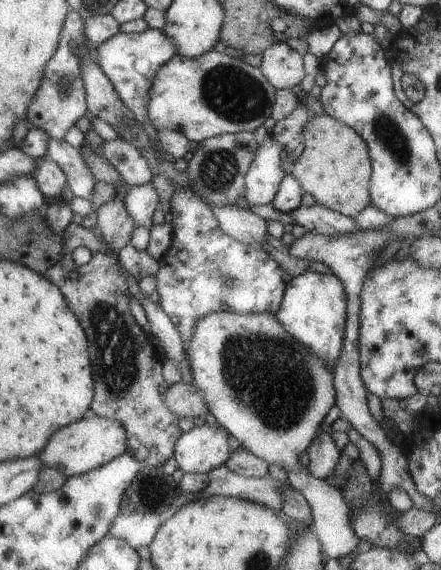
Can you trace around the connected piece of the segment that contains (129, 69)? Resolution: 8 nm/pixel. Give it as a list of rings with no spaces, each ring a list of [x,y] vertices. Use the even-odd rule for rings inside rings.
[[[146,29],[142,33],[129,33],[124,32],[116,33],[114,37],[110,37],[108,41],[104,41],[102,45],[97,45],[98,49],[98,65],[102,68],[102,71],[109,77],[116,89],[116,93],[120,95],[120,99],[126,103],[126,107],[132,111],[132,116],[136,118],[136,121],[140,125],[144,126],[148,137],[152,139],[154,147],[166,155],[172,163],[178,163],[172,155],[168,155],[162,149],[162,144],[159,141],[158,131],[154,128],[154,125],[150,125],[150,119],[148,119],[148,91],[152,87],[152,81],[158,73],[158,69],[170,61],[176,53],[176,47],[172,43],[172,39],[168,35],[164,35],[164,31],[156,29]]]

